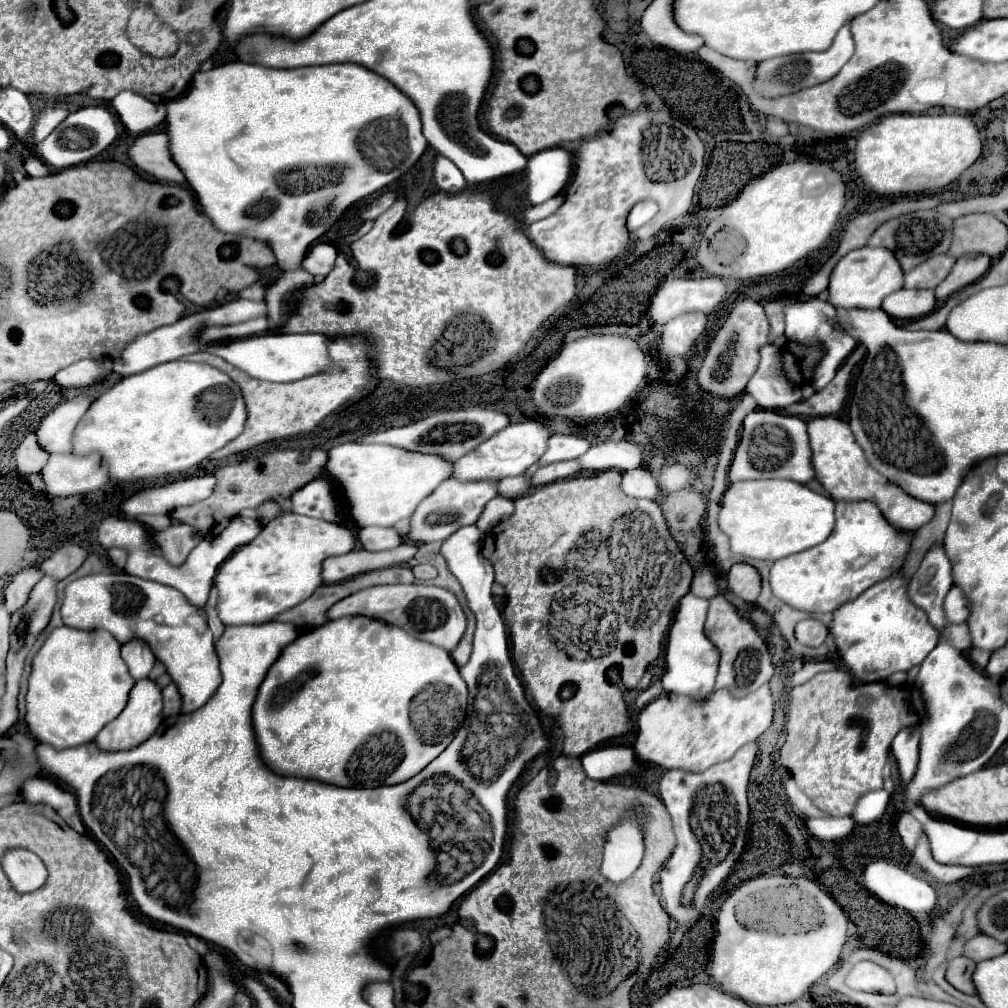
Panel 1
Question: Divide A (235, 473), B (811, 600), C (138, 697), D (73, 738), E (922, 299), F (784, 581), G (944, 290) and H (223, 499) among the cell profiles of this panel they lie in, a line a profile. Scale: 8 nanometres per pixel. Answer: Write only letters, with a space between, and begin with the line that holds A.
A H
B F
C
D
E
G

